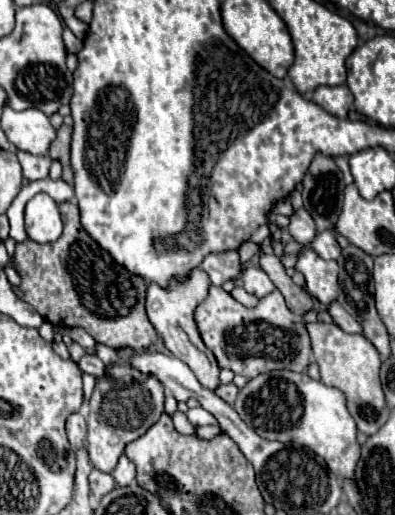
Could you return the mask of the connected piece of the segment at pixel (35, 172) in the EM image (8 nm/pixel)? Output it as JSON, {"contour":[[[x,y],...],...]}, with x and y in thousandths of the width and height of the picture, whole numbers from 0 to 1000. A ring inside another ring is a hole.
{"contour":[[[41,289],[41,301],[51,309],[61,344],[71,351],[91,351],[91,348],[122,344],[122,328],[127,328],[127,317],[132,317],[132,309],[122,301],[96,305],[96,301],[81,301],[81,297],[66,297],[66,293],[46,293],[46,289]]]}

